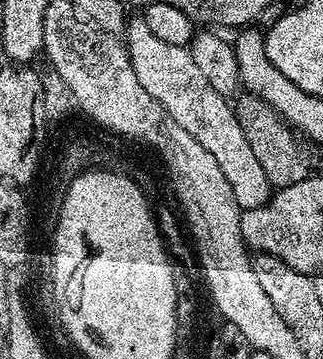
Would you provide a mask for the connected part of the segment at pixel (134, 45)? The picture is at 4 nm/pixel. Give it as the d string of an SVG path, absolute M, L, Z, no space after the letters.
M142 17L126 20L126 35L127 56L131 59L133 73L137 73L137 81L141 81L145 93L149 93L149 97L153 97L153 101L157 101L161 109L165 109L165 113L193 137L193 141L213 153L213 161L217 161L217 169L225 173L225 181L229 181L229 189L233 189L240 212L265 205L273 194L269 177L265 177L265 169L261 169L249 141L245 141L245 133L241 133L234 106L209 85L209 80L193 62L190 50L159 40Z

